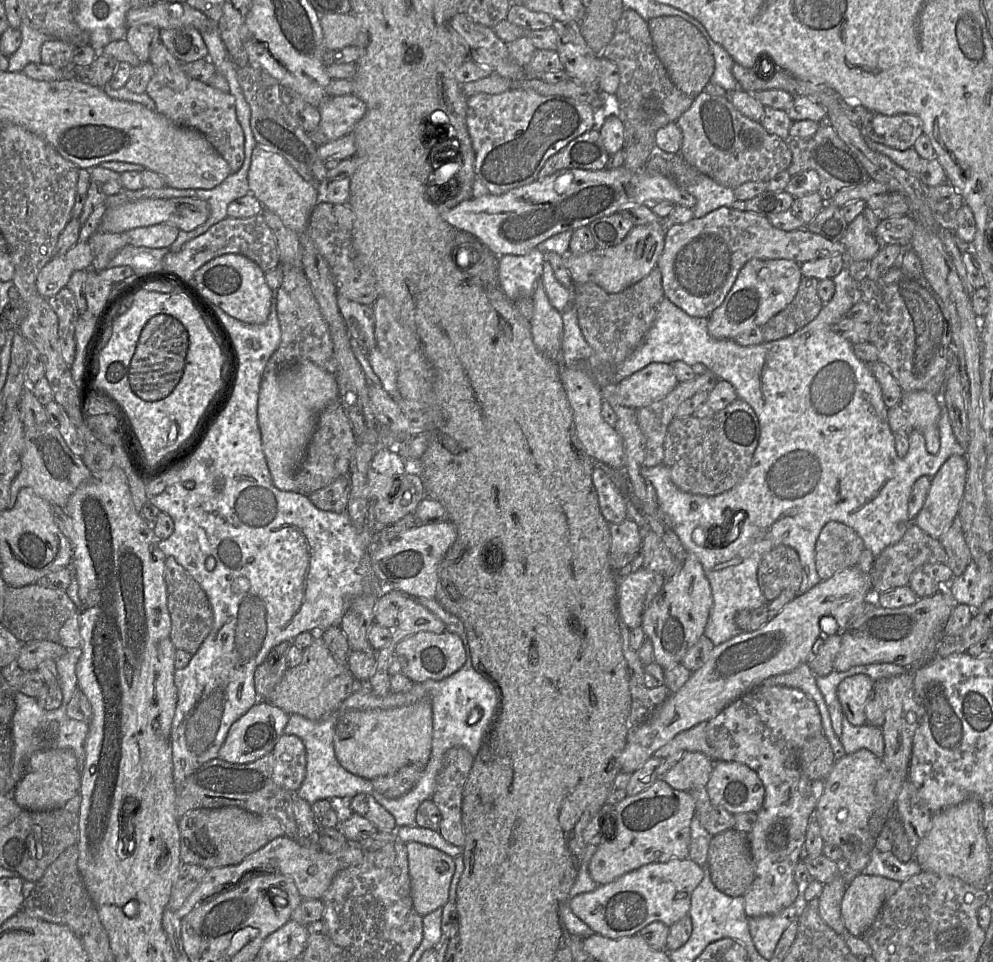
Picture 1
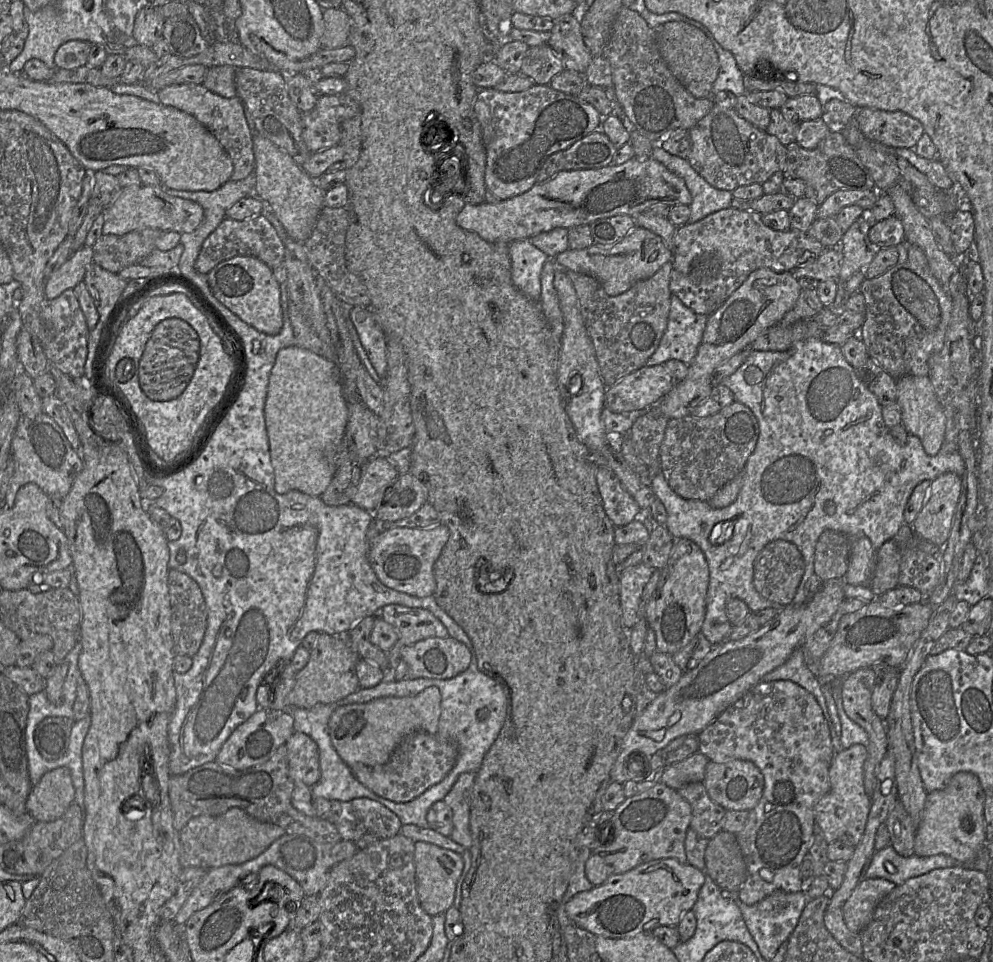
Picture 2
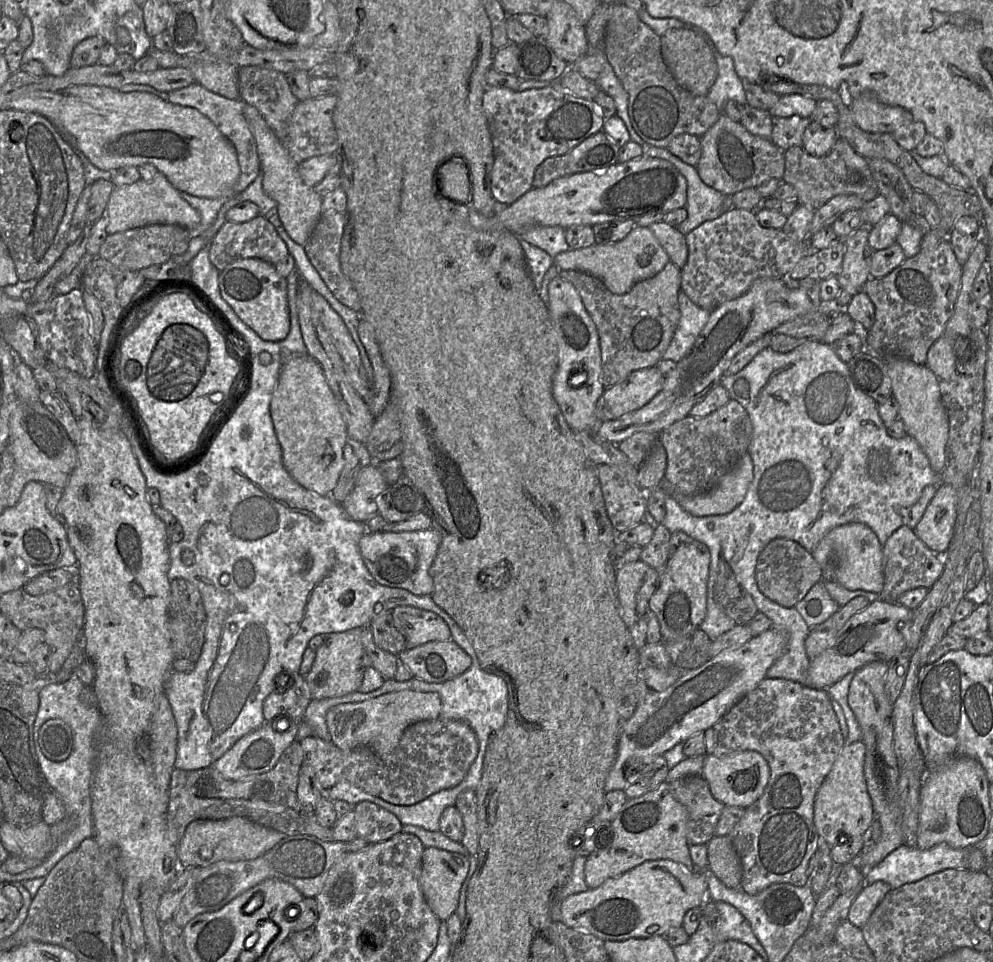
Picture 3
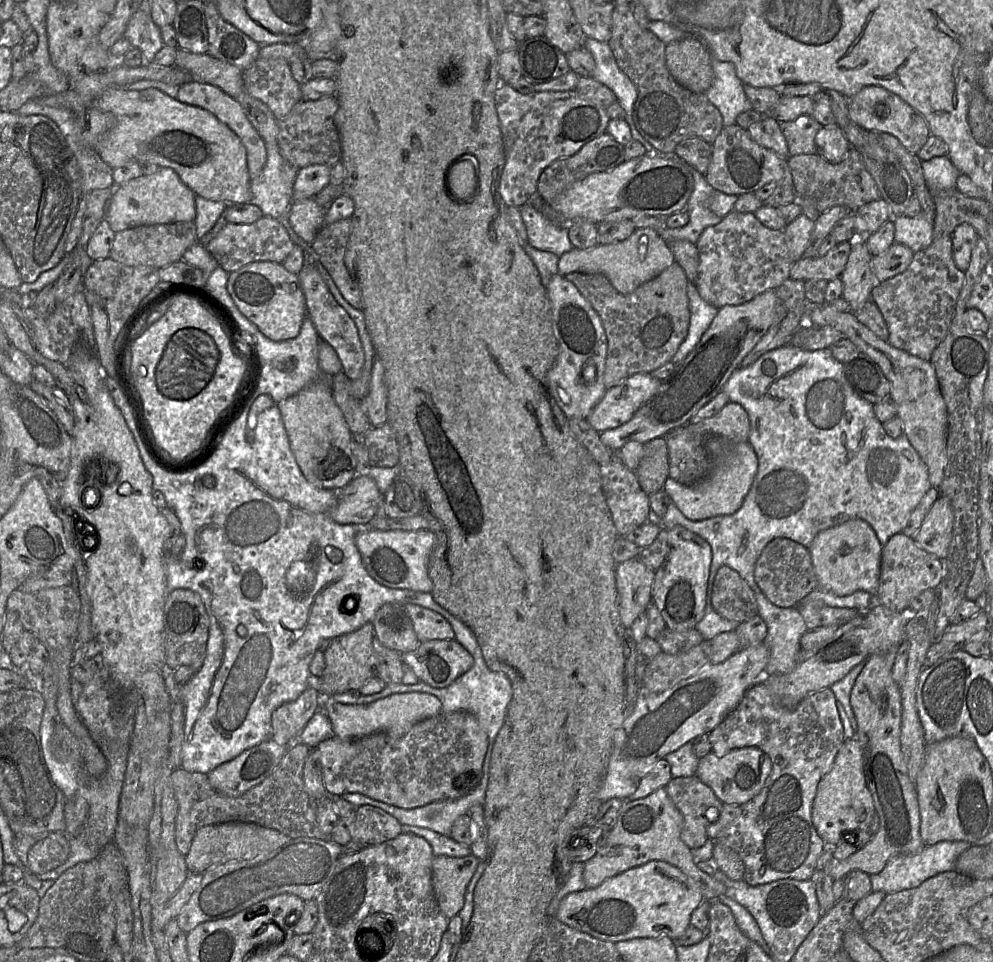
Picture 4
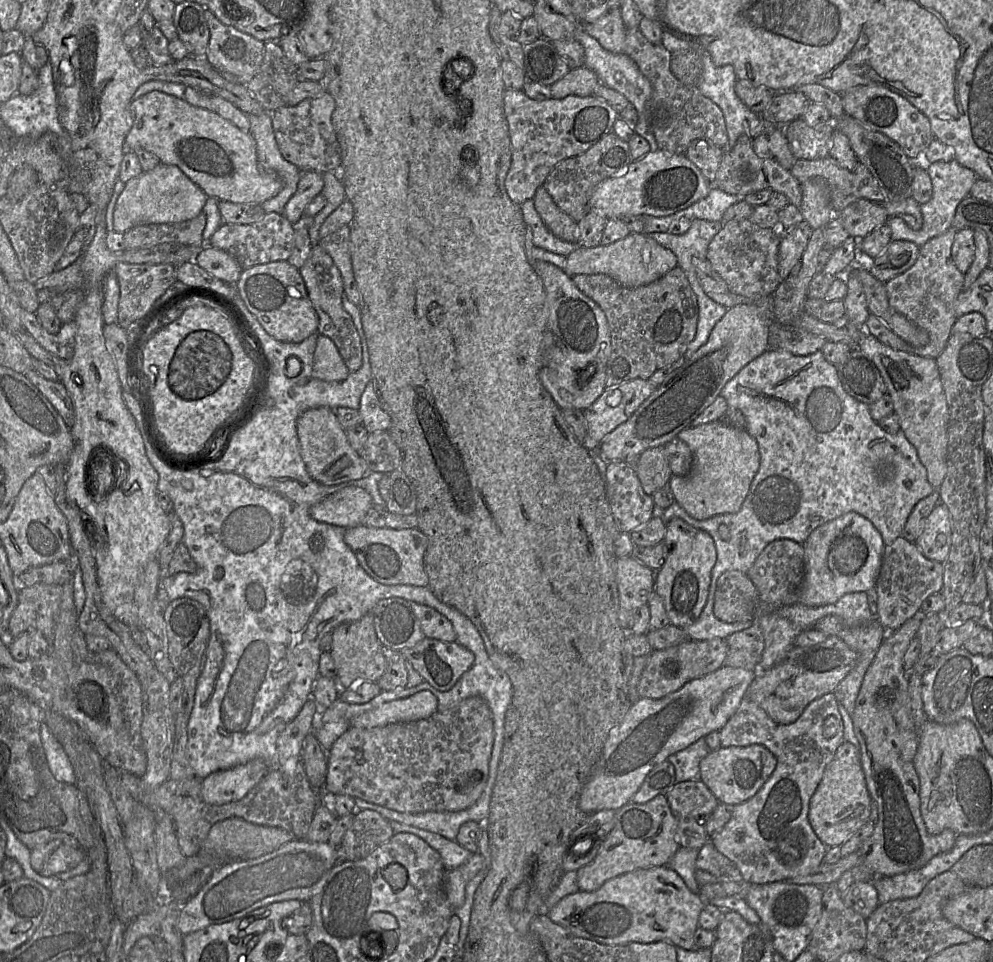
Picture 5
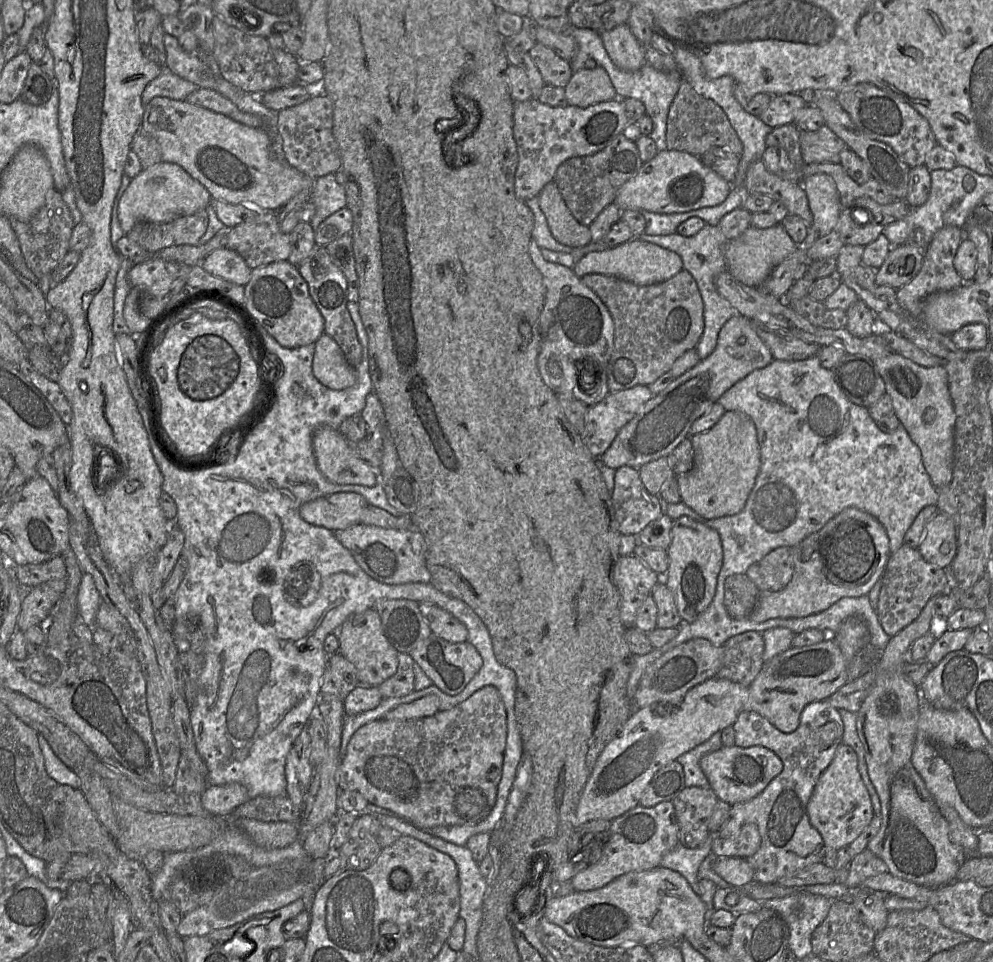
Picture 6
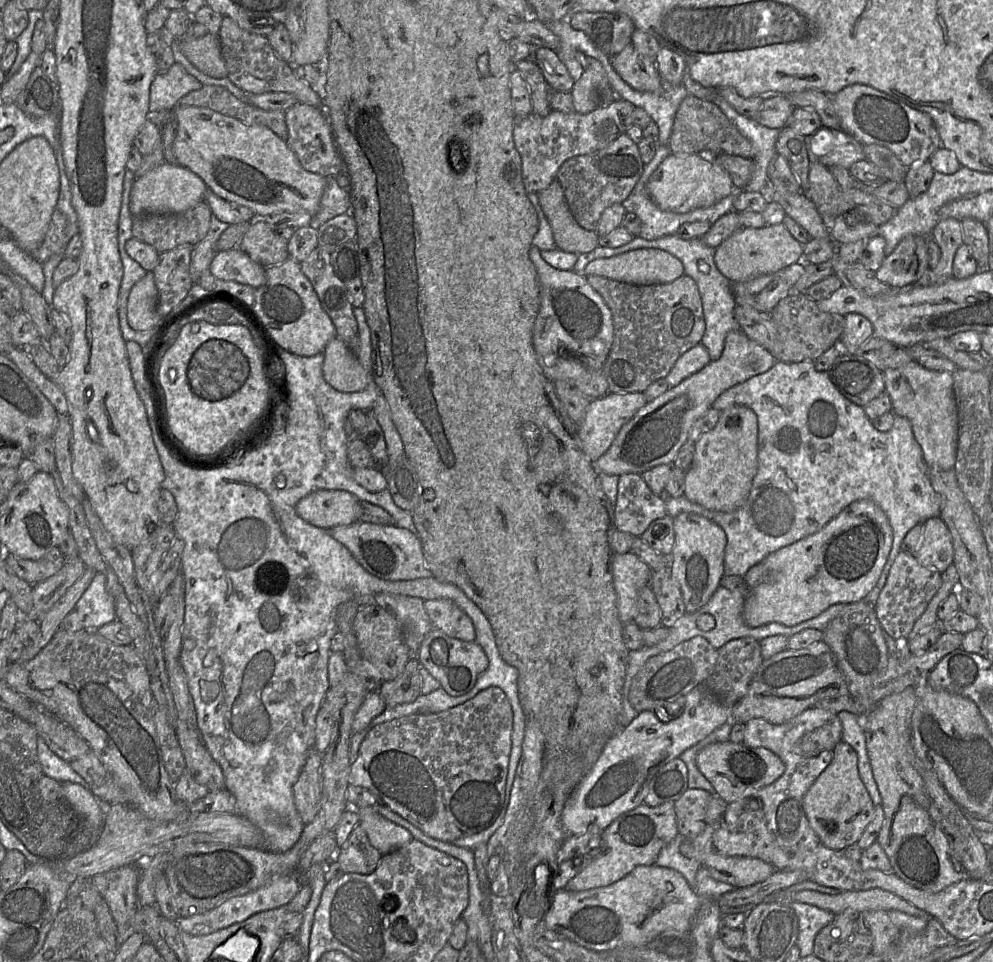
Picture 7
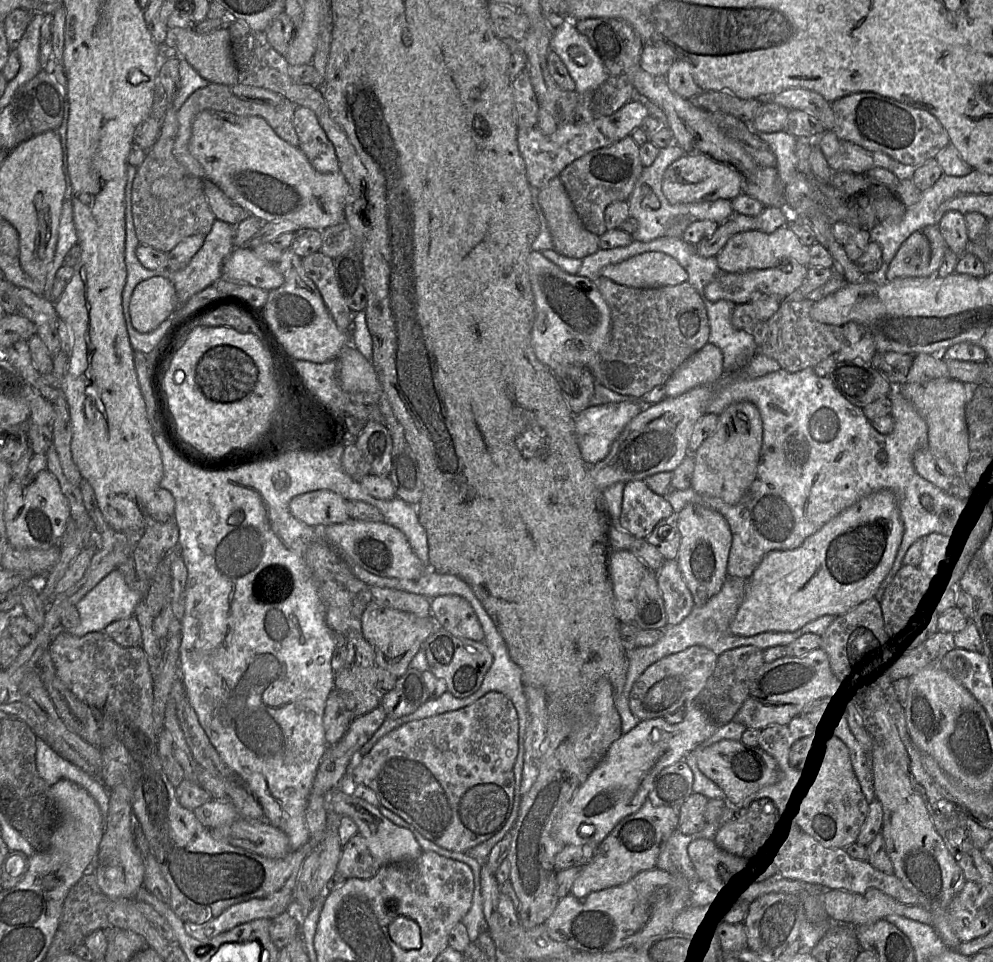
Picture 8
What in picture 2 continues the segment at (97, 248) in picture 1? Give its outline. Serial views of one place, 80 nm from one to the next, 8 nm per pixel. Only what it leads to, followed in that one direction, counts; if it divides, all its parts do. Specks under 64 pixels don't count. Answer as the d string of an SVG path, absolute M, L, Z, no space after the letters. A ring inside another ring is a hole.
M143 229L128 234L100 236L92 246L93 262L111 273L140 264L155 248L160 230Z

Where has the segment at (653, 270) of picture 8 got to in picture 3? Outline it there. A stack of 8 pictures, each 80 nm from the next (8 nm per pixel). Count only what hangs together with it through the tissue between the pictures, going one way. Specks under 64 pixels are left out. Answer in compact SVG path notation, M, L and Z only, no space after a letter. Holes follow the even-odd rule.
M635 226L621 241L611 244L594 244L587 248L570 249L554 257L560 270L574 270L591 274L605 284L614 294L628 293L632 287L652 278L670 262L670 257L649 227Z

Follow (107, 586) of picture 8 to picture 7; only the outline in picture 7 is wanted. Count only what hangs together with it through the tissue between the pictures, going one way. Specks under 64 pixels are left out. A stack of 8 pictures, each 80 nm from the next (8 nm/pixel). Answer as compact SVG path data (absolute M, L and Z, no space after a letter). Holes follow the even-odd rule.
M97 573L75 605L75 611L83 622L83 630L94 631L116 620L112 597L106 589L106 578Z

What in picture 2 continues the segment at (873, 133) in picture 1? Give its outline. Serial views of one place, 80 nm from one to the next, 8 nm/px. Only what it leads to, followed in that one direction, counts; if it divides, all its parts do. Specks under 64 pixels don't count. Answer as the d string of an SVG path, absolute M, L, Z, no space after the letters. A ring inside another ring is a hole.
M858 108L853 122L862 134L893 148L915 148L924 133L919 120L902 111Z

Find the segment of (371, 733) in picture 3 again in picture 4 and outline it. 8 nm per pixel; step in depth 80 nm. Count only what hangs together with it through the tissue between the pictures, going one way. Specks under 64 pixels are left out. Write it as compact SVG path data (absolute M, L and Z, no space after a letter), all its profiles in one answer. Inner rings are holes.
M396 693L369 704L341 704L332 695L319 694L319 706L329 718L334 736L355 739L378 732L386 733L392 739L399 739L416 723L441 713L440 700L430 693Z

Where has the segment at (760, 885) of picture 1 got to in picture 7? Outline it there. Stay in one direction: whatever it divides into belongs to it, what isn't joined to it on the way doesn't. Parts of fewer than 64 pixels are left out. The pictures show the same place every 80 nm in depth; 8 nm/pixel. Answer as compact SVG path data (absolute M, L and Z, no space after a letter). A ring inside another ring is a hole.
M812 706L795 716L790 721L775 725L763 718L754 718L744 724L743 742L751 748L766 748L777 755L785 765L784 773L769 786L759 789L748 798L730 803L722 816L722 826L735 825L739 816L746 810L751 800L758 800L764 812L768 831L773 835L779 847L788 854L811 852L820 843L820 839L809 825L803 808L803 799L815 780L831 763L833 749L825 750L818 755L809 756L800 747L804 735L821 726L828 726L832 738L833 749L841 741L842 726L839 717L825 709Z

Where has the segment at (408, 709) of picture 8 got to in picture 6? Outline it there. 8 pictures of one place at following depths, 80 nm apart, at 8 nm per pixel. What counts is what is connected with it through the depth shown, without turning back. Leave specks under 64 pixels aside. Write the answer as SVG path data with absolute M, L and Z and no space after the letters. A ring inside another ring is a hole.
M404 652L398 653L396 673L378 686L384 698L402 697L414 691L413 658Z

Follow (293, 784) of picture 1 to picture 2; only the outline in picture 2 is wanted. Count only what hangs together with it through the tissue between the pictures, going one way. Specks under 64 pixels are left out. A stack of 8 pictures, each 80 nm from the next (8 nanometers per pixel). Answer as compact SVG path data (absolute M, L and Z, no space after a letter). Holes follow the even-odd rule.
M294 732L284 745L287 750L289 776L294 784L303 783L309 787L316 784L320 778L319 753L316 743L306 734Z

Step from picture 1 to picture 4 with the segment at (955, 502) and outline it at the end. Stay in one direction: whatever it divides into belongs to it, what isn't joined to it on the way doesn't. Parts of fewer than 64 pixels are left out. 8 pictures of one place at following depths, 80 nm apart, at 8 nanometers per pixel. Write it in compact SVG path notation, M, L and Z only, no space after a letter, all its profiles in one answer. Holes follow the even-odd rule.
M941 494L925 516L914 540L928 553L944 559L952 539L953 527L953 507L950 499Z

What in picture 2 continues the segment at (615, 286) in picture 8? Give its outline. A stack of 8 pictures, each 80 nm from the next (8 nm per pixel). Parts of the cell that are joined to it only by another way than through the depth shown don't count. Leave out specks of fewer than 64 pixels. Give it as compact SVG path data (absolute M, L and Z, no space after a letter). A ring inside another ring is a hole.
M665 263L652 277L639 281L629 290L617 296L608 295L601 283L593 276L567 270L578 298L579 309L593 343L600 374L606 386L613 386L628 374L642 368L647 360L656 351L667 328L672 293L670 278L672 263Z

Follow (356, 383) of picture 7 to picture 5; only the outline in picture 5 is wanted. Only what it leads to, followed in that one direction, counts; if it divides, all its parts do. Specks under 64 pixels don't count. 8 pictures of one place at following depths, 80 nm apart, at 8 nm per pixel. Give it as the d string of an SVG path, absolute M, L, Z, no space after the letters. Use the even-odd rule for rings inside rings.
M318 335L313 356L313 376L326 382L341 382L349 374L335 343L325 335Z

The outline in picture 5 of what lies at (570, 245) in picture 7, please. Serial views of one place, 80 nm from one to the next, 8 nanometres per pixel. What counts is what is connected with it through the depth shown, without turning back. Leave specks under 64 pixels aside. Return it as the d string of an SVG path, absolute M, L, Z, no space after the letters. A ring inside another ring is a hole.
M545 187L537 189L533 200L536 211L555 236L567 242L578 242L577 222L556 205Z

